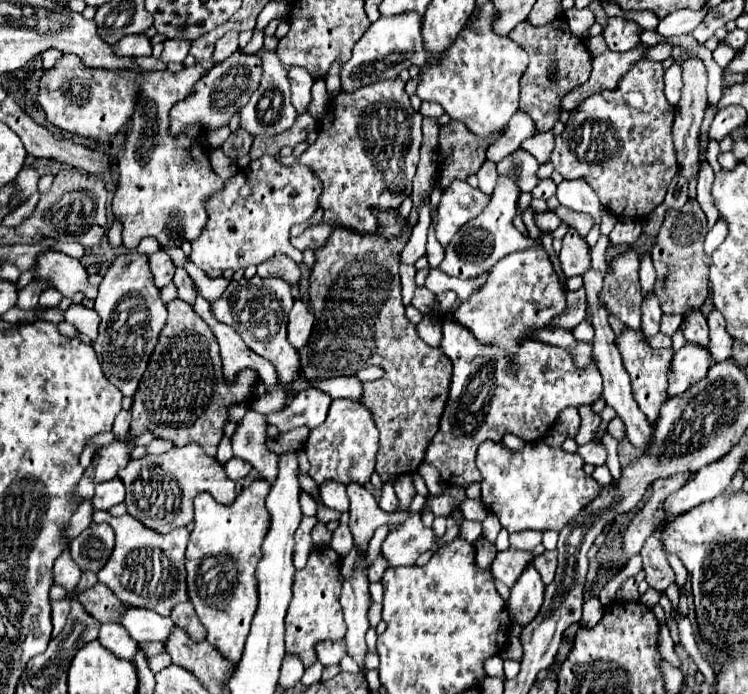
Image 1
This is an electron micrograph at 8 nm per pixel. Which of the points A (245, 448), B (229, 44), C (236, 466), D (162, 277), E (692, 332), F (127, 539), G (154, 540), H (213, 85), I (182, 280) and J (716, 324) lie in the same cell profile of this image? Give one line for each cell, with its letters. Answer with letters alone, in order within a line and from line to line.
A
B
C
D
E
F G
H
I
J

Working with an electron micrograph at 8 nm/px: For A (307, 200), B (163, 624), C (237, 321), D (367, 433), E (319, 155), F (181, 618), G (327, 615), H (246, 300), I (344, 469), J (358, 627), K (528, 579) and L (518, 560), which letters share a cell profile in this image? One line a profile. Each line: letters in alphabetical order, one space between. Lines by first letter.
A
B
C H
D I
E
F
G
J
K
L

